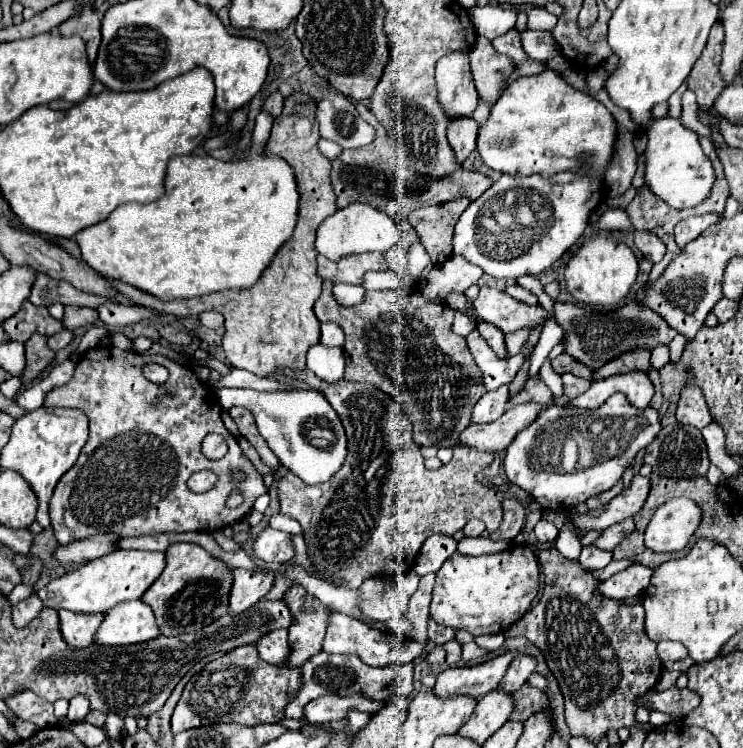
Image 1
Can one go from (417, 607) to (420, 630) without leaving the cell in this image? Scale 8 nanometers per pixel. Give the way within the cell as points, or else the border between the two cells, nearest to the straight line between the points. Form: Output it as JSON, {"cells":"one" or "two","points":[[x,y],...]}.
{"cells":"one","points":[[416,619]]}

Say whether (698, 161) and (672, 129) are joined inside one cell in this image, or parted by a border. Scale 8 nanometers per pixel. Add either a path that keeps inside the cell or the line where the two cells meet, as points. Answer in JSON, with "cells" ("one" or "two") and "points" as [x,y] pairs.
{"cells":"one","points":[[683,145]]}

